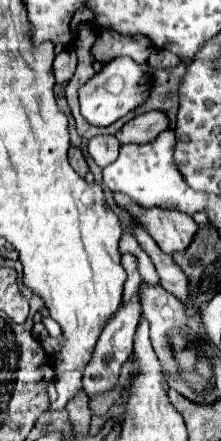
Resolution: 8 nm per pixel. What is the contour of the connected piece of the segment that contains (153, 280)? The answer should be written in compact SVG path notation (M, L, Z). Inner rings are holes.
M137 248L137 250L133 252L133 256L137 258L141 278L143 278L145 282L149 282L149 284L159 284L159 276L157 276L157 272L155 272L155 268L153 268L151 258L149 258L141 248Z

